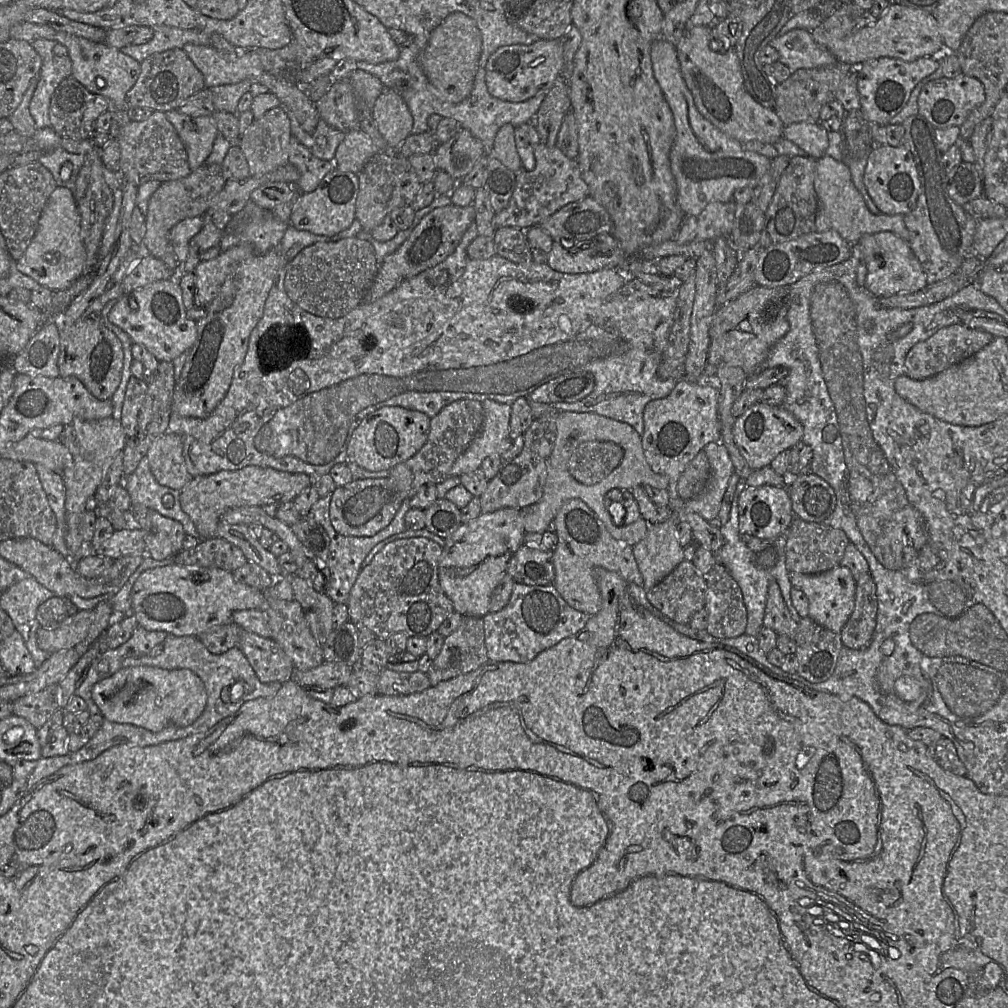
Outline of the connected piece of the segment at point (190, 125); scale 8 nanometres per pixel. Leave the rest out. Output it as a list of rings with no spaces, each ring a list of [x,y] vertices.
[[[176,109],[166,111],[165,116],[185,147],[191,171],[205,164],[219,133],[212,117],[190,117]]]

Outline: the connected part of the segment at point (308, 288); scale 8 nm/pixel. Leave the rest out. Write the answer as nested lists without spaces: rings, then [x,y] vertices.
[[[357,237],[319,242],[304,248],[289,264],[284,288],[302,310],[315,316],[336,319],[365,302],[378,272],[373,245]]]

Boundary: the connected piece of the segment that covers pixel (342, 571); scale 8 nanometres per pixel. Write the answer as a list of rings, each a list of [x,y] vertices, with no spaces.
[[[333,492],[324,497],[320,497],[319,500],[312,506],[307,517],[319,523],[325,529],[330,538],[329,556],[327,560],[327,566],[330,571],[330,579],[327,583],[325,594],[329,596],[335,604],[346,605],[349,599],[351,588],[353,587],[358,575],[360,574],[360,571],[363,569],[362,563],[367,555],[370,553],[370,551],[374,548],[374,546],[392,535],[407,530],[405,527],[404,518],[405,514],[411,509],[411,498],[403,500],[402,505],[387,527],[373,536],[355,537],[341,535],[336,532],[334,527],[332,526],[329,517],[332,494]]]

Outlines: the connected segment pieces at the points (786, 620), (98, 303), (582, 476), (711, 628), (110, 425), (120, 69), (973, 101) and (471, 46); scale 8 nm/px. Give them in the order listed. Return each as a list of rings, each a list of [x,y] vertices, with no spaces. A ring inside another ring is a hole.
[[[771,581],[768,586],[763,626],[774,630],[777,635],[787,635],[792,639],[796,633],[797,622],[792,619],[776,581]]]
[[[112,283],[96,298],[72,325],[61,325],[58,319],[60,351],[59,376],[76,377],[99,400],[111,400],[117,389],[123,366],[122,345],[117,336],[102,322],[102,310],[111,300],[124,295],[121,283]]]
[[[611,441],[581,443],[568,460],[570,474],[580,483],[590,486],[603,480],[622,461],[622,447]]]
[[[716,562],[706,575],[706,584],[707,632],[719,639],[744,634],[747,611],[737,582],[721,563]]]
[[[112,416],[89,421],[75,418],[71,424],[64,426],[59,441],[71,454],[71,464],[62,471],[61,476],[65,486],[64,538],[69,551],[68,559],[74,563],[89,552],[89,546],[79,532],[82,515],[87,508],[91,507],[93,496],[104,475],[106,461],[123,451],[127,437],[120,420]]]
[[[22,22],[14,25],[10,29],[9,35],[10,39],[25,40],[31,44],[38,39],[47,39],[66,46],[68,56],[72,61],[72,77],[91,93],[102,95],[108,100],[108,110],[112,114],[112,119],[120,127],[127,125],[131,121],[128,117],[129,107],[125,103],[125,96],[140,75],[141,66],[138,61],[125,55],[119,49],[108,46],[104,42],[93,42],[83,37],[56,31],[45,25]]]
[[[962,73],[955,78],[942,77],[927,83],[918,97],[918,110],[919,114],[935,128],[960,127],[971,112],[980,106],[985,99],[986,94],[981,81]]]
[[[461,12],[449,14],[431,32],[426,46],[418,56],[418,62],[440,100],[457,104],[470,95],[481,50],[482,36],[475,20]]]

